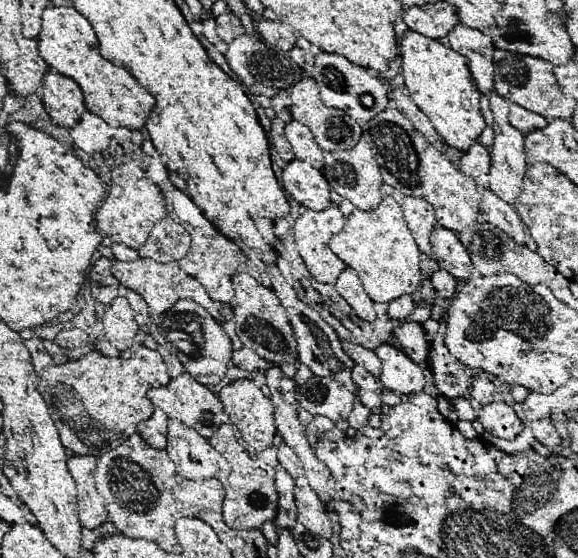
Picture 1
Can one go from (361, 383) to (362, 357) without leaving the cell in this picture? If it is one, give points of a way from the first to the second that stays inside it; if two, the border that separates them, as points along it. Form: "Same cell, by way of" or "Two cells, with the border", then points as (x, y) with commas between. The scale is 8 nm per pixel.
Two cells, with the border (354, 365), (361, 366), (361, 368), (367, 370), (369, 374), (372, 374), (373, 376), (375, 376), (375, 378), (378, 378)

